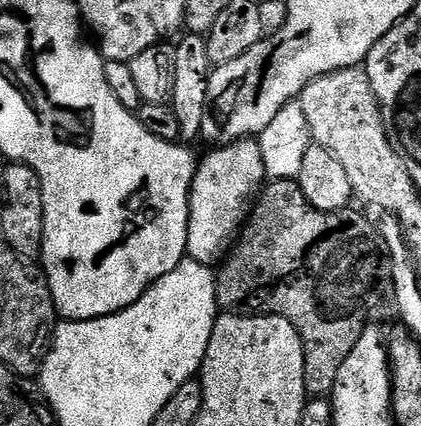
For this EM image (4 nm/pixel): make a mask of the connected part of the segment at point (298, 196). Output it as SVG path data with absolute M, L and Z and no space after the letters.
M276 179L268 182L254 200L251 214L247 217L245 226L239 232L234 247L231 248L225 262L218 268L215 276L215 292L220 308L224 312L236 315L280 315L290 321L297 329L297 333L303 342L303 356L305 357L305 389L308 396L330 396L333 385L337 381L337 372L345 362L345 357L353 353L353 345L361 341L363 331L369 325L367 319L371 315L371 307L379 303L379 287L388 286L391 278L391 261L388 258L386 243L381 233L366 220L363 213L355 209L346 211L334 211L333 213L321 213L321 209L313 209L309 201L305 201L305 193L301 193L298 182L294 179Z

